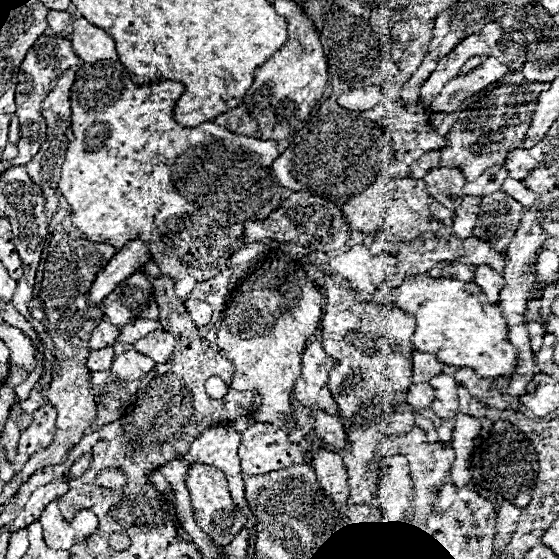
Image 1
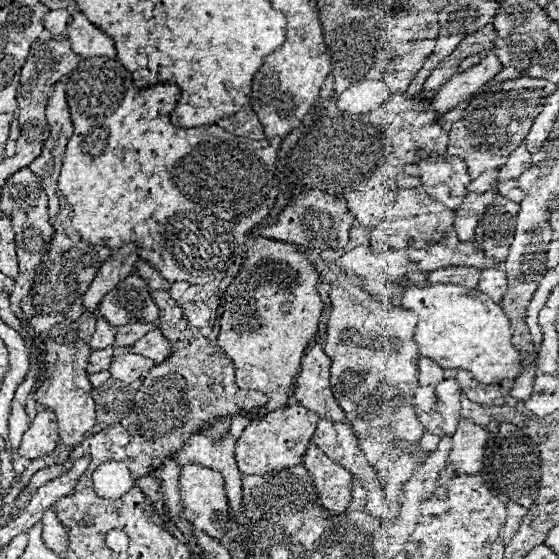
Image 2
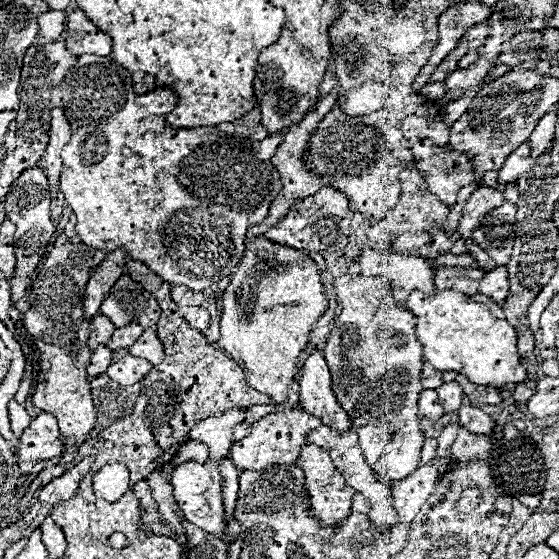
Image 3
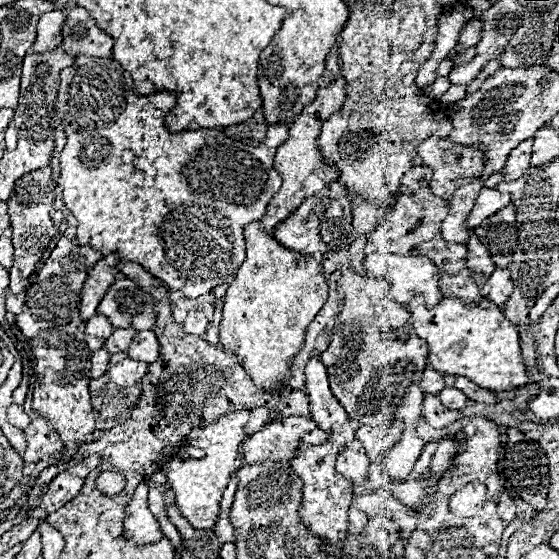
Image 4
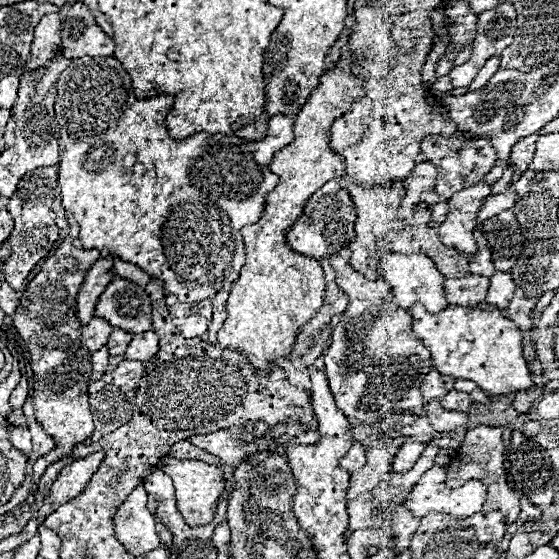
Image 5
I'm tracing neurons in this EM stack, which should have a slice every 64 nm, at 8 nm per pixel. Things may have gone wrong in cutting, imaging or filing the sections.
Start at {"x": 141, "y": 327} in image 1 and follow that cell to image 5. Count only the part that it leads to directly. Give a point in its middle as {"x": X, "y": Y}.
{"x": 119, "y": 340}

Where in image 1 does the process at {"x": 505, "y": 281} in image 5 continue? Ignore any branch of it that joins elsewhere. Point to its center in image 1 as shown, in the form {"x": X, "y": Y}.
{"x": 491, "y": 283}

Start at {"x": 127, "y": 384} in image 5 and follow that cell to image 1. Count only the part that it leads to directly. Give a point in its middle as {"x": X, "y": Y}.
{"x": 129, "y": 365}

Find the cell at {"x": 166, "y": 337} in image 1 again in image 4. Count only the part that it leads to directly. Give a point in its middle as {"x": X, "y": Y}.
{"x": 146, "y": 348}

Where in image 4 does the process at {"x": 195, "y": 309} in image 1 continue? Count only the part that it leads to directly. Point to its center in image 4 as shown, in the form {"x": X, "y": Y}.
{"x": 196, "y": 323}

